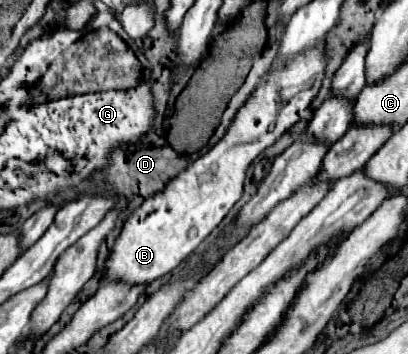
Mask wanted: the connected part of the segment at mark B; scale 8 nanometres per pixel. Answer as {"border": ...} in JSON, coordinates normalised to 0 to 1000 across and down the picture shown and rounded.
{"border":[[[782,119],[772,141],[743,147],[703,192],[650,209],[630,254],[581,316],[556,379],[502,441],[468,458],[434,503],[424,503],[400,542],[385,542],[326,593],[267,712],[257,791],[297,780],[321,802],[375,797],[424,768],[537,638],[596,548],[596,508],[610,463],[650,418],[669,412],[777,271],[797,198],[792,136],[792,119]]]}

